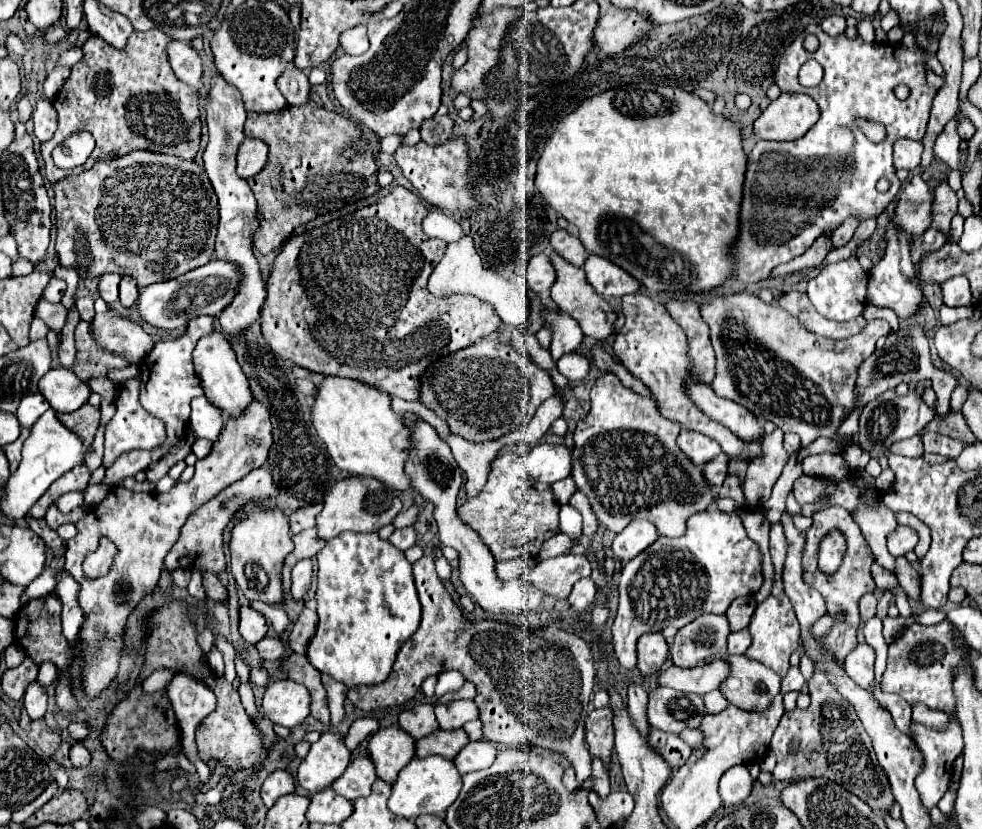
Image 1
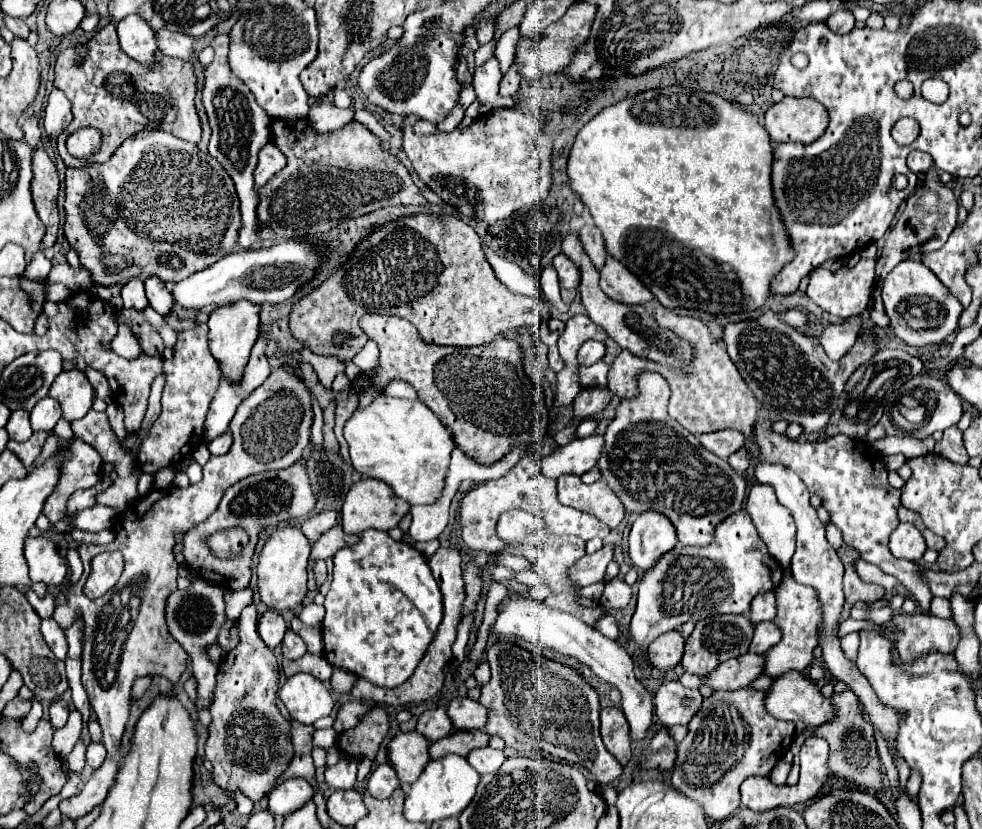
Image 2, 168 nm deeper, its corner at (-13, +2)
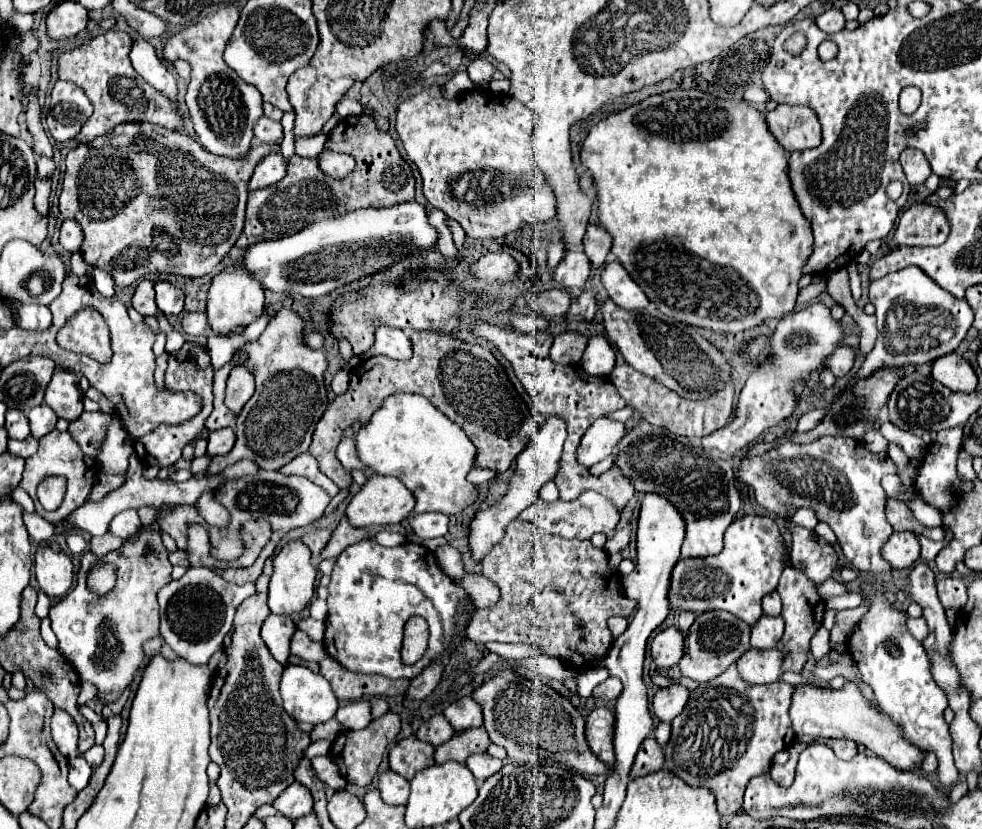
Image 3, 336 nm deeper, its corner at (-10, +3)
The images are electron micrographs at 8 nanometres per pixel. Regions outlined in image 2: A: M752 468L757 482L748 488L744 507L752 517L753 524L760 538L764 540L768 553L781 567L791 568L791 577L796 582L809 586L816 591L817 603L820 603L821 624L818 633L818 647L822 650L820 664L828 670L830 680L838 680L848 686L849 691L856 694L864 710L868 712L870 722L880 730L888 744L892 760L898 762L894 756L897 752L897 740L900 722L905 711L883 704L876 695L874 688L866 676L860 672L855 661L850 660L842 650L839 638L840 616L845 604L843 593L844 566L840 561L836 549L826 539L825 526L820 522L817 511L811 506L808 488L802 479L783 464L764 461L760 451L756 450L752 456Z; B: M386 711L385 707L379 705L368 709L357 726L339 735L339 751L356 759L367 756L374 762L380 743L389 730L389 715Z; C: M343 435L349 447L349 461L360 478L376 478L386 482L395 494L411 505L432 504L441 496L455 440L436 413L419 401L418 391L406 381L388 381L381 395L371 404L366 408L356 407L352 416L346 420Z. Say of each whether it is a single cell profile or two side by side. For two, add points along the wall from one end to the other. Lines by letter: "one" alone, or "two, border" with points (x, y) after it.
A: two, border (757, 481), (770, 484), (774, 488), (776, 498), (791, 513), (796, 531), (790, 565)
B: one
C: two, border (382, 392), (386, 395), (418, 401)

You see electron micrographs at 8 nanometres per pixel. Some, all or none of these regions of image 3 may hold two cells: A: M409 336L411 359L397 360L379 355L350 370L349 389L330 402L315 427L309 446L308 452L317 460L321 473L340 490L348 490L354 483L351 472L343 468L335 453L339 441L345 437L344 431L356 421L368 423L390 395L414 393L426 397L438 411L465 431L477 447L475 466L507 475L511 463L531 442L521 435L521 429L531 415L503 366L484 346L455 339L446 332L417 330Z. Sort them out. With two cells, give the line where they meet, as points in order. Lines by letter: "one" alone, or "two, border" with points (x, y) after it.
A: one

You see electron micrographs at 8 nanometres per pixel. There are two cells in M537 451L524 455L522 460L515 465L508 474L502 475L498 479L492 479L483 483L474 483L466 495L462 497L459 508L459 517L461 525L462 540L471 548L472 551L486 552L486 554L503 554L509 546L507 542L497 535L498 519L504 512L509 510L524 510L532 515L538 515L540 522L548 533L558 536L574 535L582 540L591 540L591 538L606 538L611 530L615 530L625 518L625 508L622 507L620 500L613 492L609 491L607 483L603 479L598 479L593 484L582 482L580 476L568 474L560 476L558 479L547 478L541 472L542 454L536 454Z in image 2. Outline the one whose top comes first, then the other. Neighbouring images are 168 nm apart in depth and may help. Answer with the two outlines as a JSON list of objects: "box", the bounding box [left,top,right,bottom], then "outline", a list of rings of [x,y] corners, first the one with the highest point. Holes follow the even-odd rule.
[{"box":[459,451,610,554],"outline":[[[537,451],[524,455],[508,474],[498,479],[483,483],[474,483],[466,495],[462,497],[459,508],[462,540],[472,551],[486,552],[486,554],[503,554],[509,546],[497,535],[498,519],[509,510],[524,510],[532,515],[538,515],[540,522],[548,533],[558,536],[574,535],[582,540],[591,538],[606,538],[610,530],[592,514],[581,512],[560,502],[558,497],[557,479],[547,478],[541,472],[542,454]]]},{"box":[557,474,625,530],"outline":[[[568,474],[557,479],[558,497],[562,504],[576,508],[581,512],[592,514],[601,523],[606,524],[609,530],[615,530],[625,518],[625,508],[622,507],[620,500],[613,492],[609,491],[607,483],[603,479],[598,479],[593,484],[582,482],[580,476]]]}]

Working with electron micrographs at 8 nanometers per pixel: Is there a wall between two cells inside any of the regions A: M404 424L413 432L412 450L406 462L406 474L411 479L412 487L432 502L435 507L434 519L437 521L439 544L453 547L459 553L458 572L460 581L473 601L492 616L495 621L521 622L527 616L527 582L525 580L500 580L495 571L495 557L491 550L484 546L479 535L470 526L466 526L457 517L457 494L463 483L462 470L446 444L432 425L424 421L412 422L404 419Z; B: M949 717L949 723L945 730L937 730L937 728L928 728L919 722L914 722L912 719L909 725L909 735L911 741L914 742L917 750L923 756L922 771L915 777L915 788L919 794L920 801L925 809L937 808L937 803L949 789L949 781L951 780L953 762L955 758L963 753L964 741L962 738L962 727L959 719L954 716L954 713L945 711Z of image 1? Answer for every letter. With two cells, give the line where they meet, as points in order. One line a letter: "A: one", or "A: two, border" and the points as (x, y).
A: one
B: one

